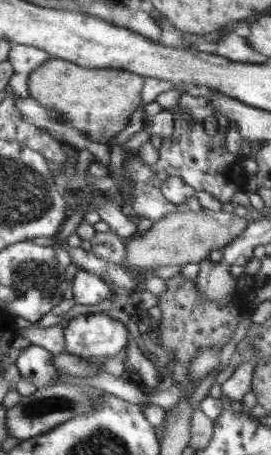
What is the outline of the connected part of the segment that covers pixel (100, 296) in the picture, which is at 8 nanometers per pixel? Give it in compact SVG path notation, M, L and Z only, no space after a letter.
M80 268L74 276L70 294L76 304L96 305L109 298L111 291L104 279Z

